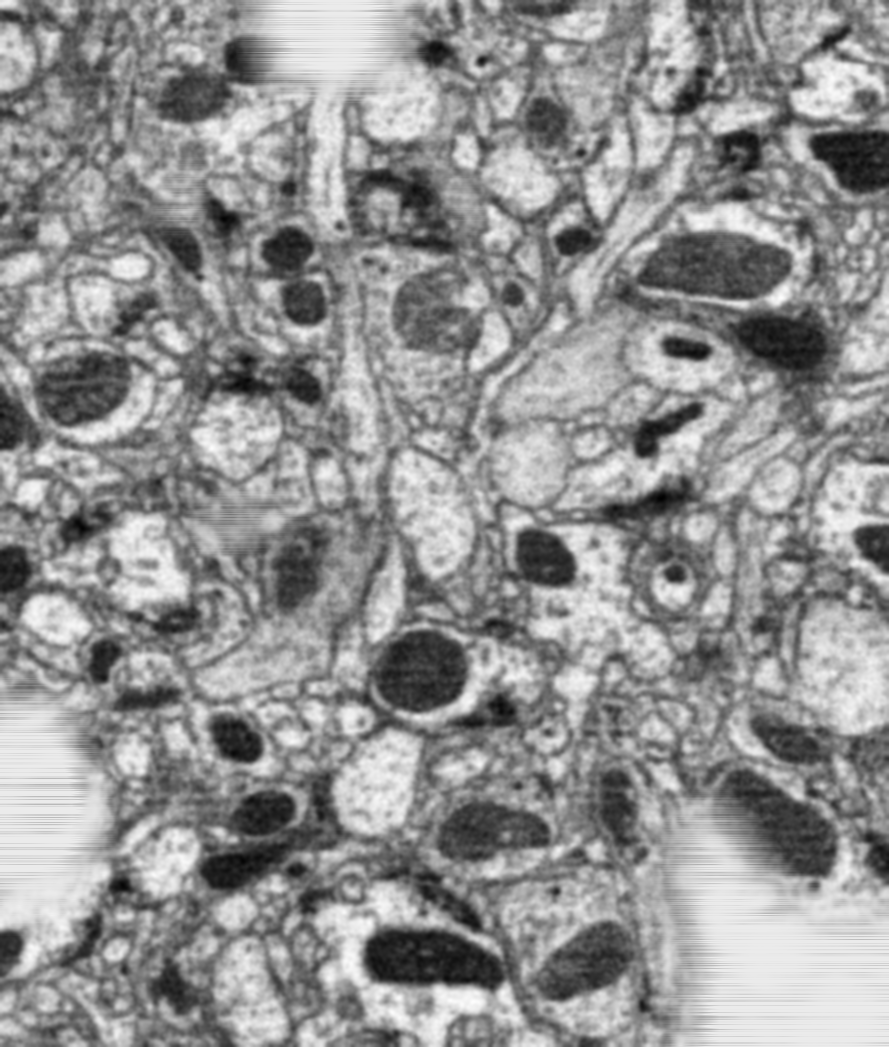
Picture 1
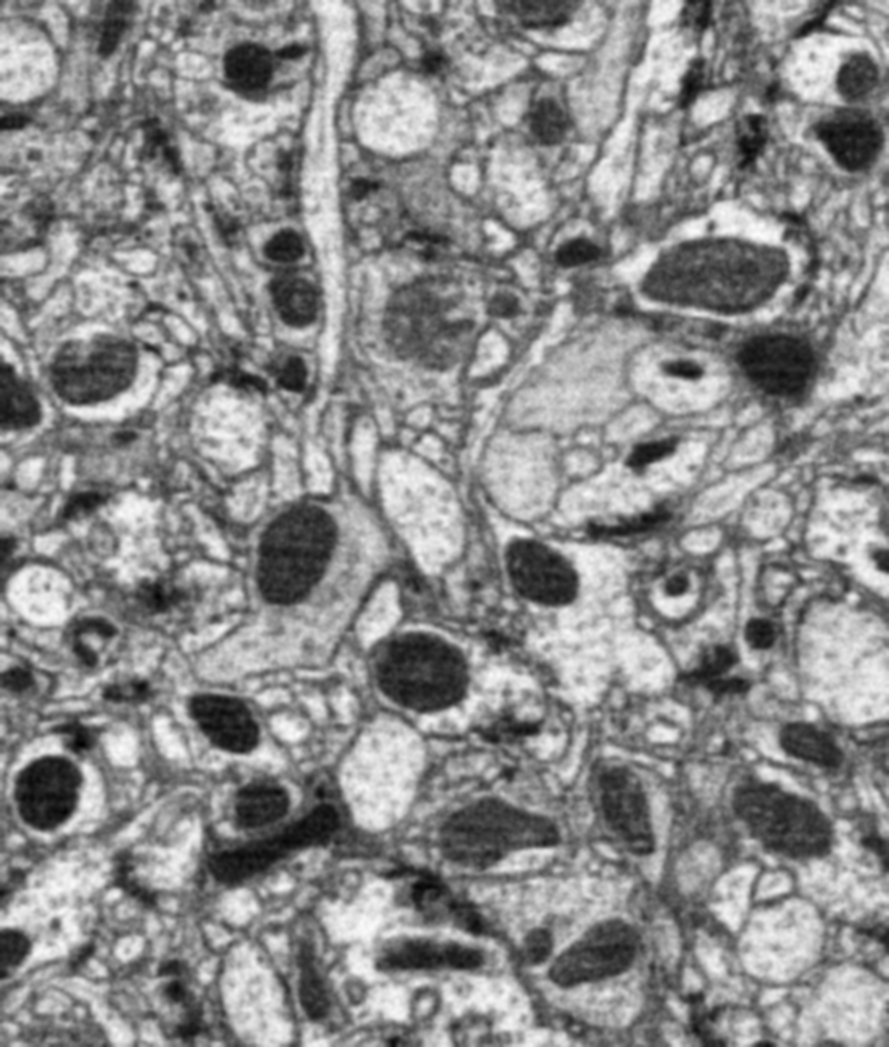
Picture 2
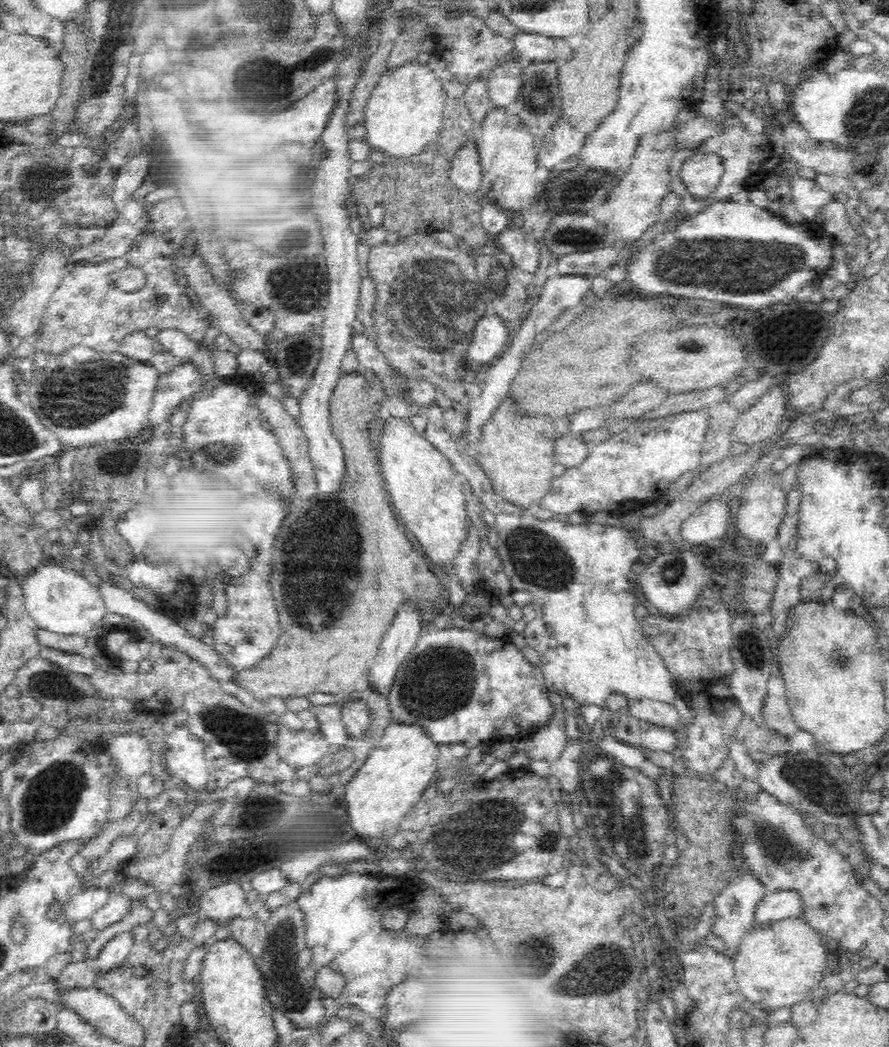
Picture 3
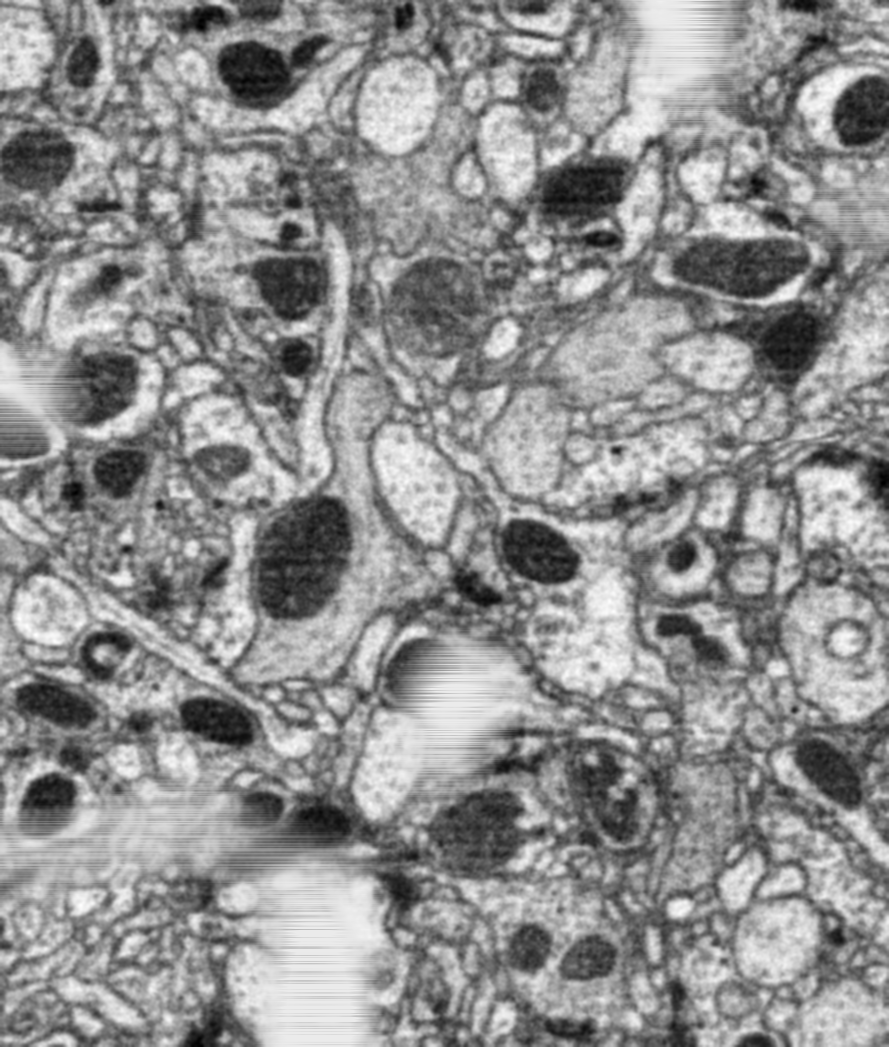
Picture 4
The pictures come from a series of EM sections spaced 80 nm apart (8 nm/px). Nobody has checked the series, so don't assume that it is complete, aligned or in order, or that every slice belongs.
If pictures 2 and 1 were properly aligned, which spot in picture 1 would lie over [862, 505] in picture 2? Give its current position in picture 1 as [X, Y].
[866, 485]

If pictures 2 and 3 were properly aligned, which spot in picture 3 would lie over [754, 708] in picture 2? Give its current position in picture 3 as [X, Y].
[746, 730]

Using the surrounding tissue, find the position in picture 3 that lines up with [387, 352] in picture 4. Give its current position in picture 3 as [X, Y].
[385, 342]

